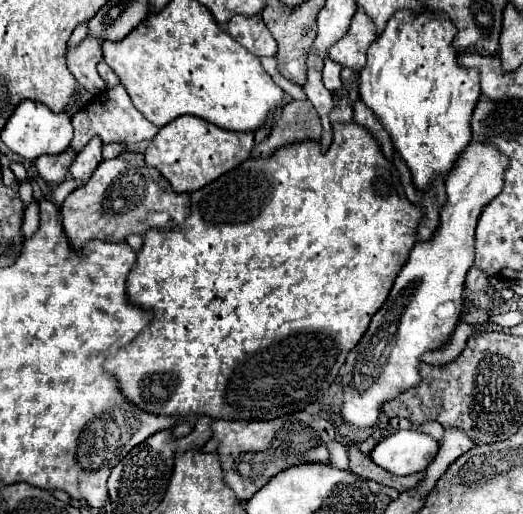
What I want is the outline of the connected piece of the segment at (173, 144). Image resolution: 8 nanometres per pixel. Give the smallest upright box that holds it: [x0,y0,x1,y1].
[145,116,271,192]

